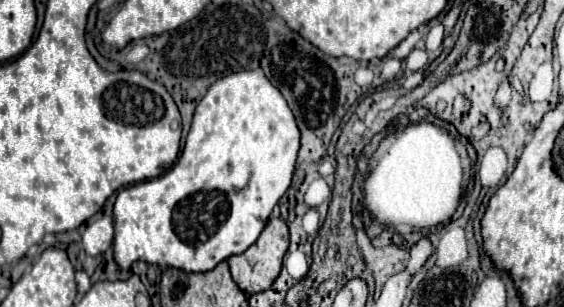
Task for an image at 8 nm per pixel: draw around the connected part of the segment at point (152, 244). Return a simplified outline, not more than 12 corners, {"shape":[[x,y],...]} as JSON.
{"shape":[[260,69],[114,203],[114,259],[212,271],[260,237],[300,129]]}

